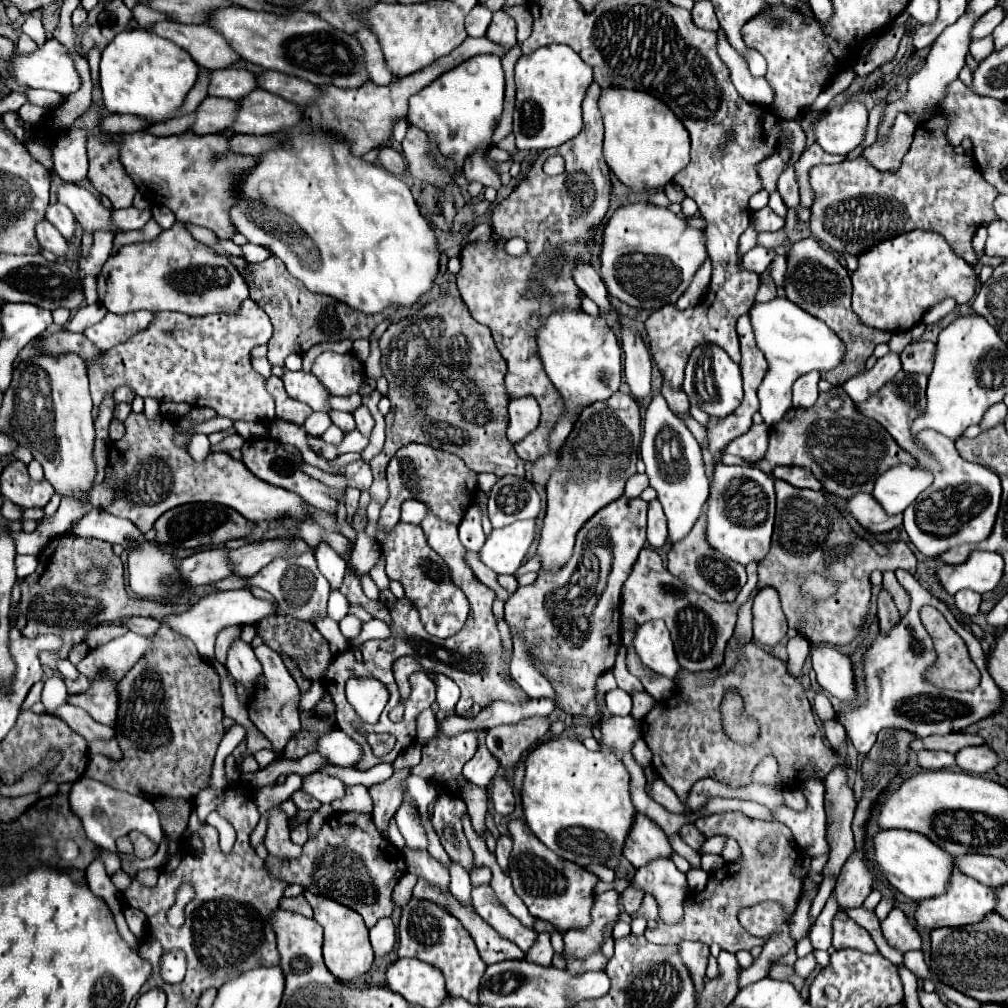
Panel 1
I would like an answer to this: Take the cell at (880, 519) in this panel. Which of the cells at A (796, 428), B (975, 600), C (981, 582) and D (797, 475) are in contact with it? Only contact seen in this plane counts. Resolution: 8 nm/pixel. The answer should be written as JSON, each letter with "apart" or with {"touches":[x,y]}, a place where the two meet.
{"A":{"touches":[860,492]},"B":"apart","C":"apart","D":"apart"}

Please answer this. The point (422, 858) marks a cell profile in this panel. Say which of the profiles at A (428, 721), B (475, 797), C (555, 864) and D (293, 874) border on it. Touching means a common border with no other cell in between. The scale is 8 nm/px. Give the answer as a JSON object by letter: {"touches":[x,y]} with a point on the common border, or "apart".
{"A":"apart","B":"apart","C":"apart","D":{"touches":[404,861]}}

